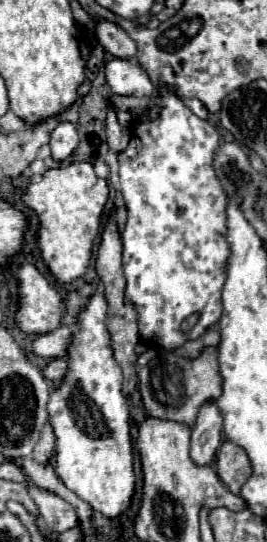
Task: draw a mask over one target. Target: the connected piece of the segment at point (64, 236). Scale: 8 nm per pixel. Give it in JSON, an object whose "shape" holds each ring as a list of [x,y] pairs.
{"shape":[[[69,163],[49,169],[23,191],[23,203],[39,217],[37,247],[41,259],[59,283],[69,283],[87,271],[107,195],[107,181],[95,175],[91,163]]]}

